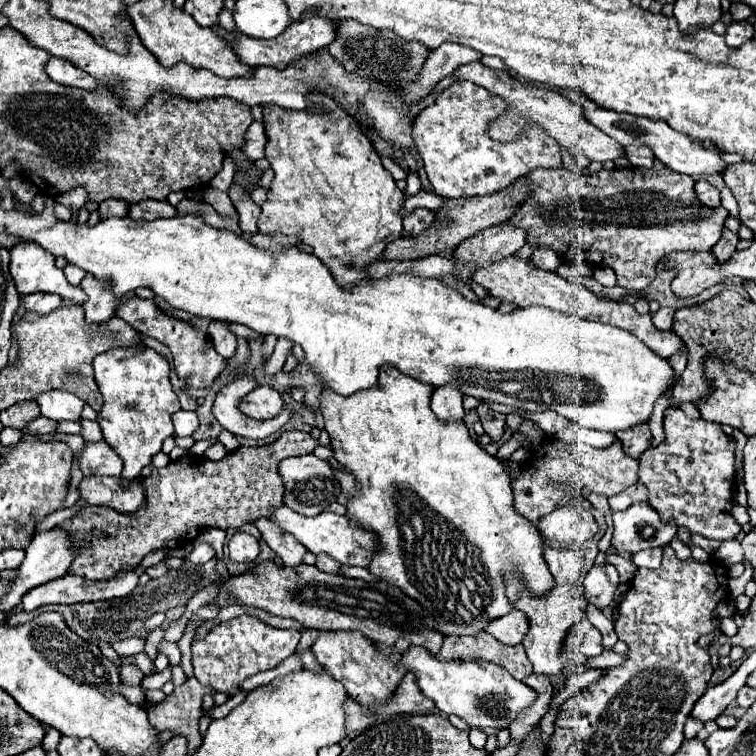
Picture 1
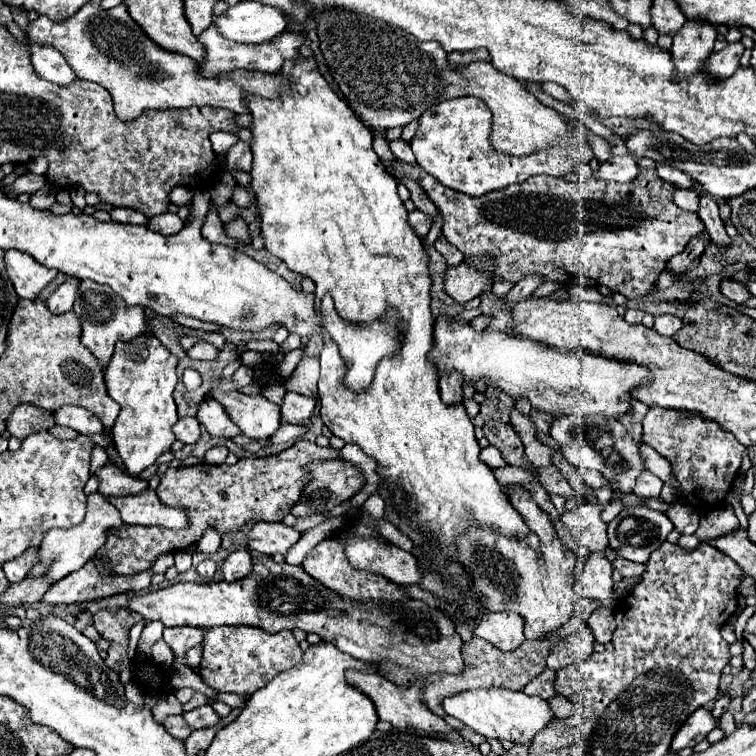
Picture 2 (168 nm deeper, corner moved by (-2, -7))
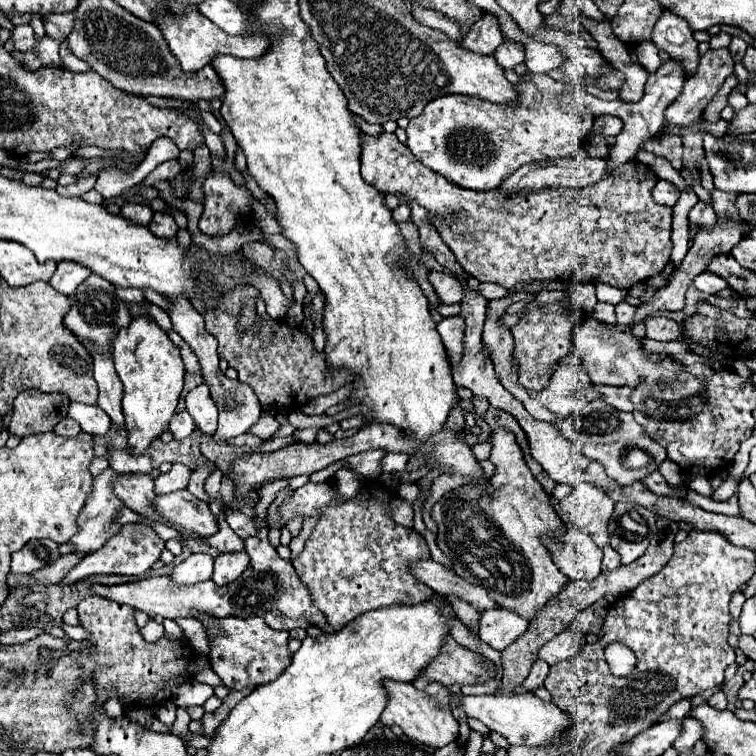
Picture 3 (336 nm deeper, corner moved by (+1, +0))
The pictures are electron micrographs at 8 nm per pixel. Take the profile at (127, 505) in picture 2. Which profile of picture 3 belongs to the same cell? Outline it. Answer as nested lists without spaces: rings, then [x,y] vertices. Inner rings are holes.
[[[186,489],[168,495],[156,495],[152,507],[160,519],[180,531],[190,531],[198,537],[208,537],[218,531],[218,523],[210,513],[208,503],[196,499]]]

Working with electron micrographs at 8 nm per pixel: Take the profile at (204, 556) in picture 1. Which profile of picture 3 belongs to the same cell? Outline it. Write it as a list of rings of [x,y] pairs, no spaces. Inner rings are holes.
[[[192,553],[188,559],[184,559],[180,565],[172,571],[172,581],[178,585],[192,585],[198,581],[208,581],[212,577],[214,559],[206,553]]]

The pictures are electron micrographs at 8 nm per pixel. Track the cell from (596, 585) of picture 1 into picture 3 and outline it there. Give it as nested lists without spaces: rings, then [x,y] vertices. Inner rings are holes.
[[[570,523],[562,543],[550,537],[544,537],[544,543],[552,551],[556,567],[570,579],[592,581],[602,573],[602,549],[594,545],[584,529],[576,529]]]

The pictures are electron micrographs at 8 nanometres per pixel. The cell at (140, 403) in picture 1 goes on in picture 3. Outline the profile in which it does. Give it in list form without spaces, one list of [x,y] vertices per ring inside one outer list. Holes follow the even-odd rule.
[[[138,317],[114,339],[116,373],[124,385],[122,411],[128,431],[126,453],[142,455],[154,439],[158,439],[176,413],[178,397],[184,383],[184,363],[170,337],[150,317]]]

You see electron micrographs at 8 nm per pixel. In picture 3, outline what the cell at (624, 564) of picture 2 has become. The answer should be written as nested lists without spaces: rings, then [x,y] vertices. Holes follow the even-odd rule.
[[[606,545],[604,547],[604,559],[602,559],[602,569],[604,571],[614,571],[620,567],[620,555],[610,547]]]

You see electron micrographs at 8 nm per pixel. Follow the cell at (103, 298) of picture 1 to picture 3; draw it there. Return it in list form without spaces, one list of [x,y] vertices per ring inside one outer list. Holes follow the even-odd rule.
[[[90,275],[80,287],[70,295],[70,311],[64,317],[64,325],[82,341],[88,341],[92,345],[90,355],[94,359],[94,379],[98,383],[100,395],[98,395],[98,407],[108,413],[112,423],[120,425],[124,423],[122,417],[122,385],[114,369],[114,359],[112,359],[112,341],[116,339],[116,333],[120,327],[130,325],[132,315],[130,315],[130,305],[122,301],[110,281],[104,281],[102,277]]]

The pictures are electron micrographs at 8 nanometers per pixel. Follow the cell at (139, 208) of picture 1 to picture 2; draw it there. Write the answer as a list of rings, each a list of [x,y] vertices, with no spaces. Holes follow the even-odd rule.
[[[171,212],[153,216],[153,218],[149,218],[149,222],[147,222],[147,228],[155,230],[155,232],[161,232],[163,236],[177,234],[183,226],[185,226],[185,222],[183,222],[177,214],[171,214]]]

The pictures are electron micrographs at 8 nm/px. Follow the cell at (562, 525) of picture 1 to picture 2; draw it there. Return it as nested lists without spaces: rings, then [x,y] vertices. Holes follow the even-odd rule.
[[[607,487],[599,489],[597,502],[581,502],[575,510],[565,512],[561,516],[563,524],[569,528],[571,536],[589,550],[605,550],[609,546],[607,540],[607,524],[601,520],[601,510],[613,498],[613,492]]]

